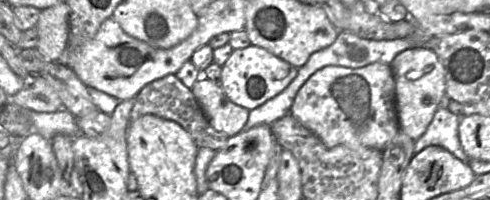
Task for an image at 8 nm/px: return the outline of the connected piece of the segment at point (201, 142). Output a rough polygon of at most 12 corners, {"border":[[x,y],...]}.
{"border":[[175,74],[146,84],[130,123],[146,114],[176,122],[198,148],[229,138],[209,124]]}

